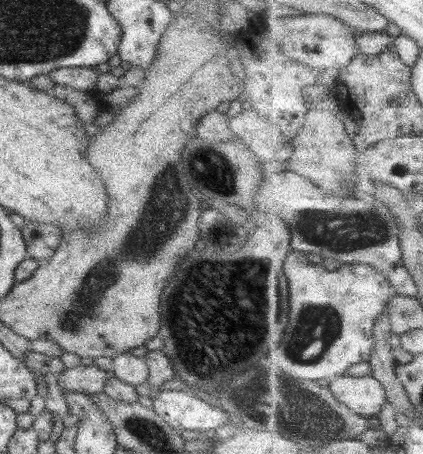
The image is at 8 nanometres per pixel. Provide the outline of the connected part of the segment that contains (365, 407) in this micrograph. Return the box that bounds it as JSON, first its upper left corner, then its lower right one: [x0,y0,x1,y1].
[331,376,388,418]

